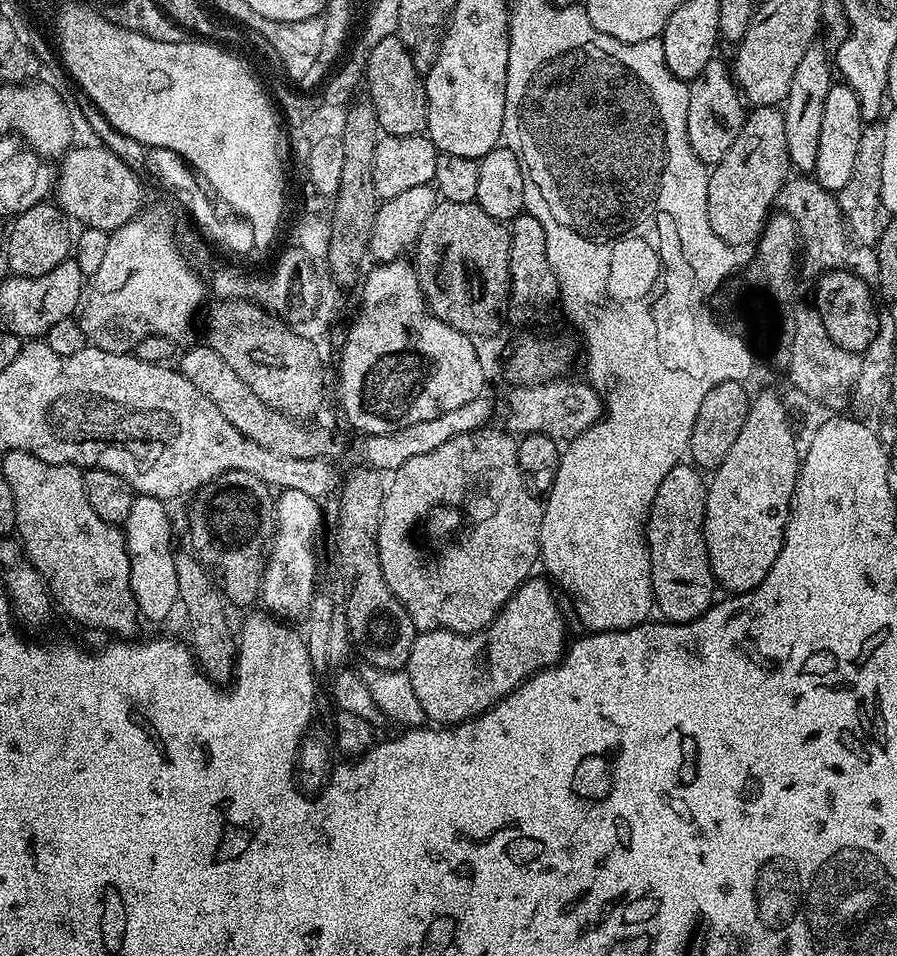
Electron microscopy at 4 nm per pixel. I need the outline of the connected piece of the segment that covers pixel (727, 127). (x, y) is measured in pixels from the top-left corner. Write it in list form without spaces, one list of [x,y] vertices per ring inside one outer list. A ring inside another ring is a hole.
[[[714,58],[688,84],[688,105],[686,106],[686,134],[694,151],[705,159],[706,166],[714,166],[726,158],[726,150],[734,146],[734,138],[744,125],[746,104],[736,87],[736,77],[733,69],[728,68]]]

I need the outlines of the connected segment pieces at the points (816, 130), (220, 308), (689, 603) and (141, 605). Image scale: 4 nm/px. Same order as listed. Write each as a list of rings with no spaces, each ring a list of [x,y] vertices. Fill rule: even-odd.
[[[813,46],[806,50],[806,54],[802,54],[802,59],[794,70],[794,79],[790,81],[790,94],[782,105],[786,122],[788,162],[800,174],[812,174],[816,171],[818,138],[822,135],[822,113],[826,106],[826,94],[830,94],[834,83],[834,64],[831,59],[828,61],[829,49],[824,48]]]
[[[216,298],[211,302],[213,304],[209,303],[202,312],[203,343],[212,348],[214,354],[218,354],[262,402],[266,402],[266,406],[301,422],[312,418],[320,408],[320,395],[324,392],[324,380],[316,376],[320,372],[316,365],[320,360],[317,345],[294,334],[281,317],[271,316],[266,309],[249,300]]]
[[[691,463],[676,464],[674,470],[670,470],[666,478],[662,478],[662,486],[658,486],[658,494],[654,494],[654,502],[648,511],[646,539],[652,567],[652,598],[655,611],[661,612],[664,615],[661,617],[670,624],[688,624],[692,620],[697,620],[703,612],[712,607],[714,603],[712,595],[718,592],[718,585],[712,577],[712,567],[702,531],[708,489],[705,477],[699,475],[703,476]]]
[[[137,495],[122,525],[130,558],[131,592],[139,613],[154,621],[166,619],[179,603],[174,550],[170,548],[172,528],[167,505],[153,496]]]

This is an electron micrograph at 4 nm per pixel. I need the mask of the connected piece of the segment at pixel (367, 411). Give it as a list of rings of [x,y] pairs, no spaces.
[[[407,259],[390,260],[377,263],[376,268],[368,272],[368,277],[364,280],[364,297],[360,300],[360,309],[356,312],[356,325],[348,332],[348,337],[344,340],[344,353],[340,356],[340,400],[344,403],[344,412],[348,415],[348,420],[360,434],[371,434],[373,432],[389,432],[398,430],[402,426],[410,426],[414,422],[426,422],[426,418],[438,418],[438,414],[446,414],[446,410],[455,410],[458,406],[463,406],[465,402],[470,402],[470,398],[481,395],[484,388],[484,364],[480,361],[480,356],[476,353],[473,337],[462,334],[454,330],[446,322],[442,322],[432,312],[428,310],[428,302],[424,299],[424,291],[420,289],[420,283],[416,277],[415,267],[411,263],[407,264]]]

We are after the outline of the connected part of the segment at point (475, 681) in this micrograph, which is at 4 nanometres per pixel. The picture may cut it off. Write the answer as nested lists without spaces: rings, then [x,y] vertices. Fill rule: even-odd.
[[[527,579],[520,585],[520,589],[512,595],[509,600],[502,606],[502,610],[490,622],[490,626],[483,632],[448,632],[444,628],[434,628],[430,632],[420,632],[410,650],[410,658],[406,665],[406,670],[410,674],[410,683],[414,686],[414,694],[418,702],[422,702],[422,710],[425,717],[436,726],[455,726],[463,724],[465,720],[472,720],[476,716],[481,716],[488,709],[493,708],[499,700],[511,694],[519,684],[530,679],[535,672],[541,672],[544,668],[553,667],[561,663],[562,657],[566,651],[566,639],[564,640],[564,616],[560,613],[560,608],[556,605],[557,593],[552,593],[553,585],[547,579]]]

